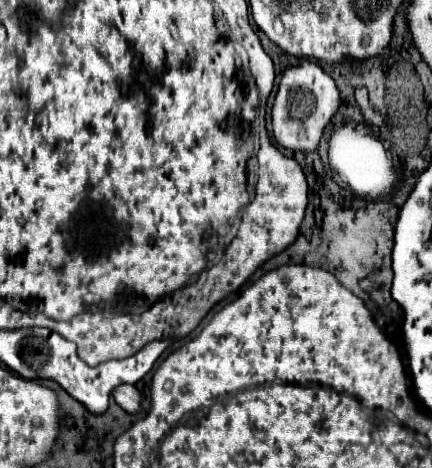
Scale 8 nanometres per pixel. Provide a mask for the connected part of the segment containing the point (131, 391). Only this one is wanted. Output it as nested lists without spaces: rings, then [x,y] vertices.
[[[130,384],[118,386],[114,390],[114,400],[128,414],[138,414],[140,412],[140,392]]]

